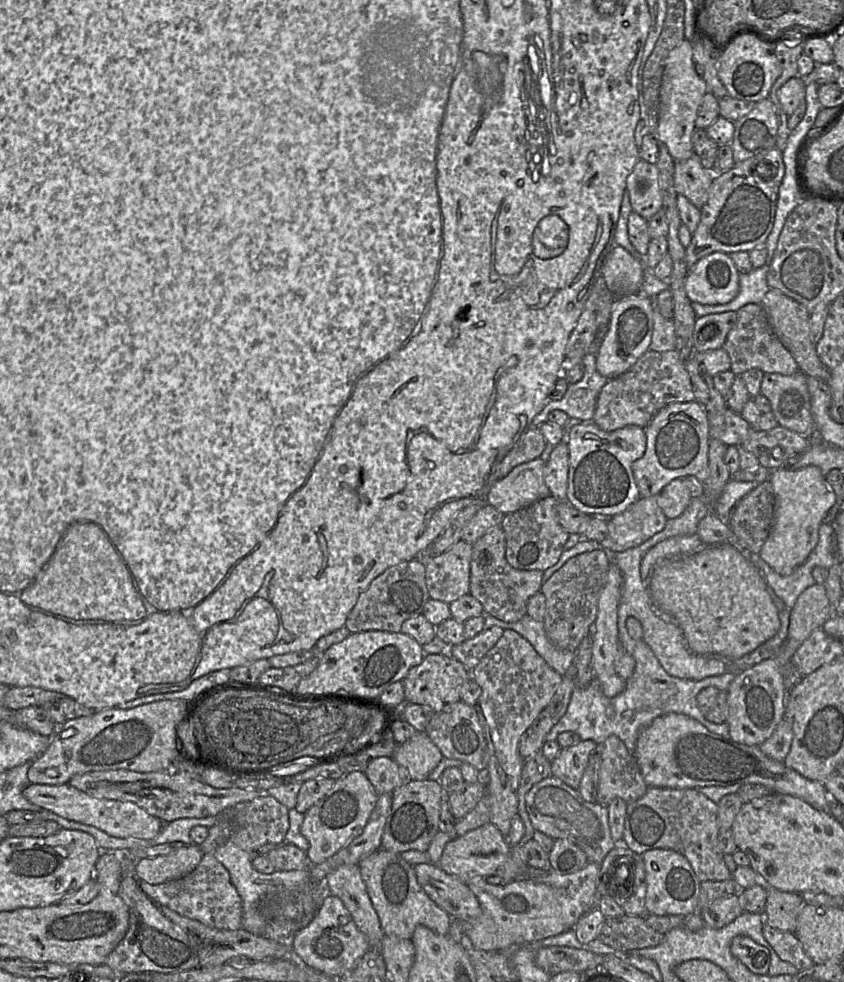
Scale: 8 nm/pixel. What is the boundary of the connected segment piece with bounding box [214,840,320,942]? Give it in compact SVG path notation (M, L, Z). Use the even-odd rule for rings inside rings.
M231 840L218 847L214 856L229 872L242 900L242 929L276 942L290 942L315 916L320 905L314 901L313 895L319 881L311 876L309 863L296 870L263 874L252 865L254 854L237 847Z

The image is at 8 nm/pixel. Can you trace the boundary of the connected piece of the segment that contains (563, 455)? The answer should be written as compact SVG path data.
M566 441L554 446L543 475L550 495L559 501L567 501L569 449Z

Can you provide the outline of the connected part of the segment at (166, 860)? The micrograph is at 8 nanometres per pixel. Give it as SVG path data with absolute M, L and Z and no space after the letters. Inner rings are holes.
M199 845L184 846L168 855L138 860L134 874L139 881L152 885L162 884L192 872L203 856Z

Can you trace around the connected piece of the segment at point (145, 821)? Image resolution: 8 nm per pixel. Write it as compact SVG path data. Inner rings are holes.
M69 783L62 785L31 784L22 795L39 808L52 812L62 818L94 826L110 836L117 838L134 837L152 840L161 832L164 823L157 817L133 802L123 802L109 799L98 799L78 790Z

